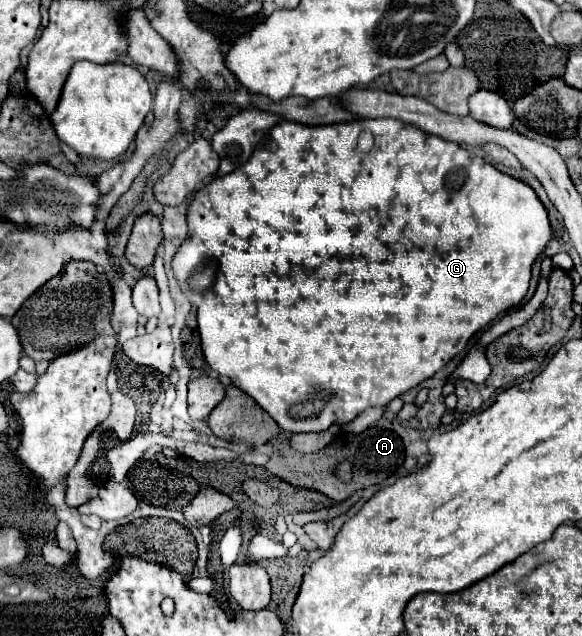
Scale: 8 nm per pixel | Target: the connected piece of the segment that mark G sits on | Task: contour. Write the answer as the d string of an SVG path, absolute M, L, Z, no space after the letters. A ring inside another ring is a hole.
M366 119L366 121L350 121L350 123L334 123L334 125L320 125L320 127L304 127L300 123L292 123L292 121L282 121L278 123L270 133L268 139L260 141L256 151L252 153L252 157L248 159L248 163L244 163L244 167L222 175L222 177L214 177L210 183L206 183L204 187L200 187L188 207L186 213L186 221L188 221L188 239L178 247L174 259L172 259L172 271L178 279L178 285L182 289L182 293L186 293L186 297L190 299L192 305L196 305L198 311L198 331L200 331L200 341L202 341L202 353L206 357L206 363L218 371L220 375L226 375L232 379L232 383L236 387L240 387L246 395L250 395L264 411L270 413L270 417L280 425L282 431L286 433L310 433L310 431L326 431L332 423L334 425L346 425L350 423L358 413L362 413L368 407L386 407L390 403L390 399L406 393L408 389L416 387L418 383L422 383L424 379L430 379L436 371L440 371L452 357L456 357L460 351L464 351L464 347L468 345L470 337L480 331L482 327L486 327L490 321L494 321L496 317L508 313L512 307L518 307L520 301L524 299L528 285L530 285L530 267L534 263L534 259L544 253L546 245L552 239L552 229L548 223L548 213L544 209L544 205L540 203L538 195L534 193L534 189L506 173L500 173L496 167L492 167L488 161L484 161L478 155L470 155L464 147L460 147L458 143L448 143L436 135L428 135L416 127L408 127L406 123L400 123L398 119Z

